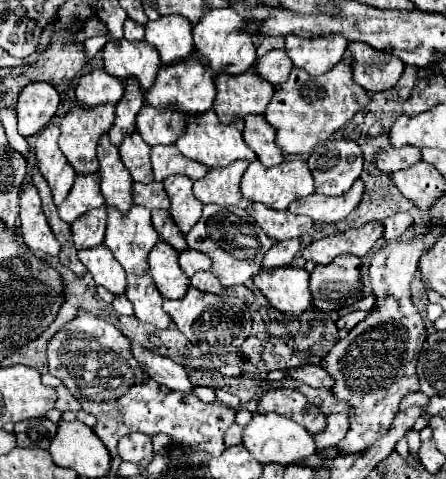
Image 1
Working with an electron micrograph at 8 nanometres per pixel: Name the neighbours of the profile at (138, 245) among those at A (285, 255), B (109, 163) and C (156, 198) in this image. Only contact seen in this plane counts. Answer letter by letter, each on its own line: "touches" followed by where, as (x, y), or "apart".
A: apart
B: touches (119, 209)
C: touches (142, 206)

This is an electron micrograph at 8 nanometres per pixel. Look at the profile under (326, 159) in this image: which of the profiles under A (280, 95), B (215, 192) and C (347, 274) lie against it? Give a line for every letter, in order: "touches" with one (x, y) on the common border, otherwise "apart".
A: touches (317, 145)
B: apart
C: apart

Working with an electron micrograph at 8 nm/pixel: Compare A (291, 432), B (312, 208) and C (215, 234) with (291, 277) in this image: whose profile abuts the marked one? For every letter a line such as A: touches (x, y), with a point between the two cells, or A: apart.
A: apart
B: apart
C: touches (255, 274)

